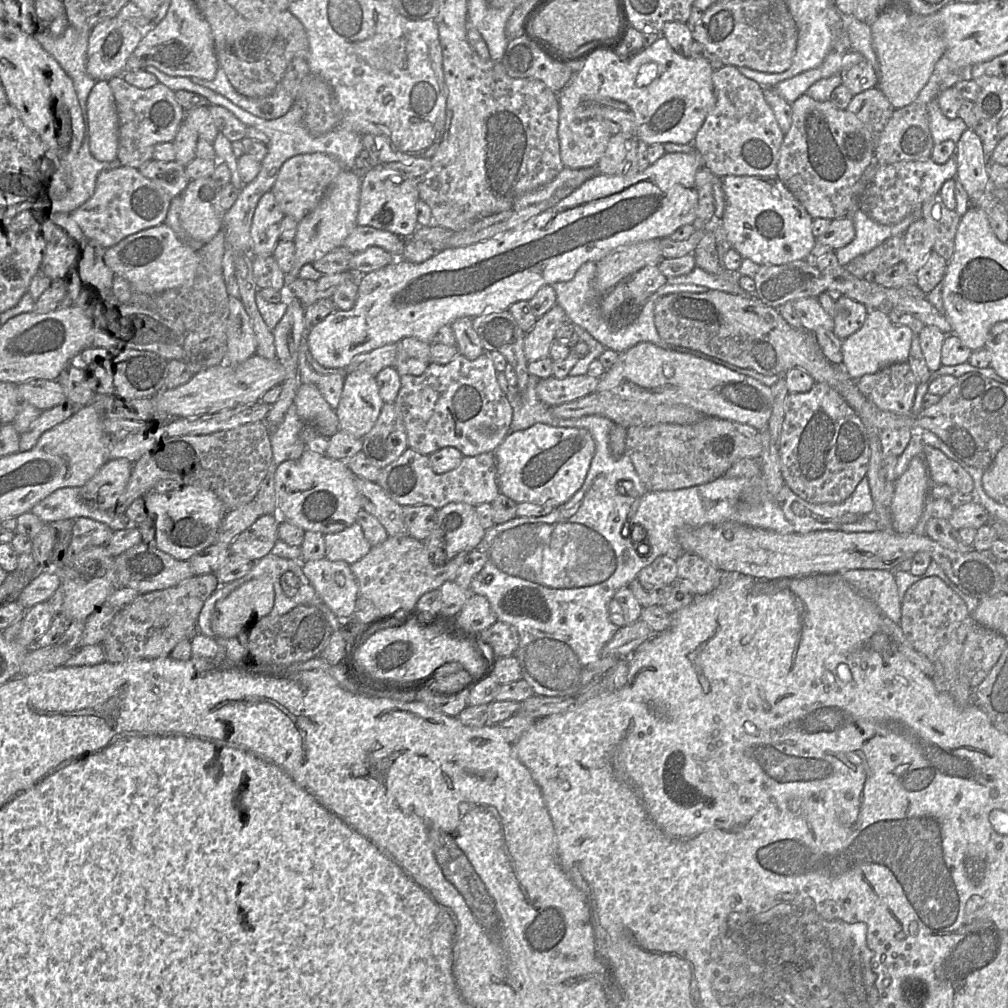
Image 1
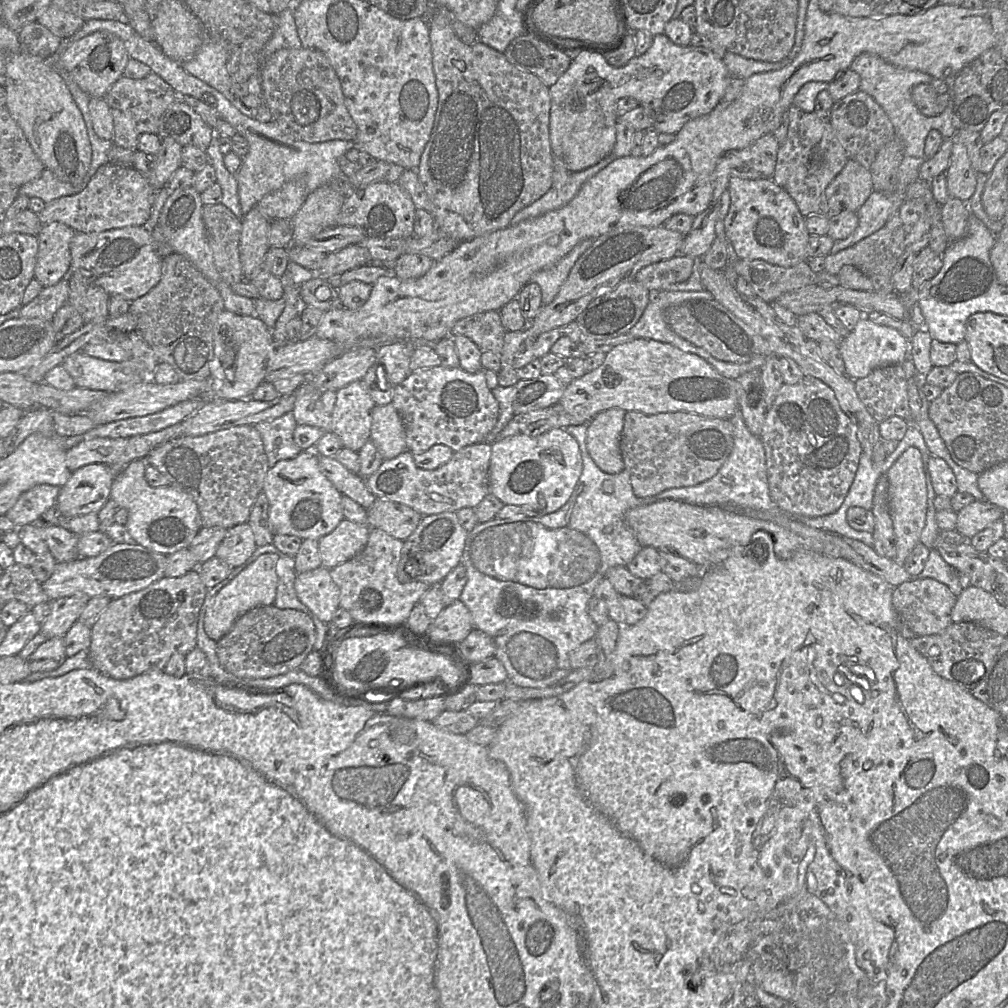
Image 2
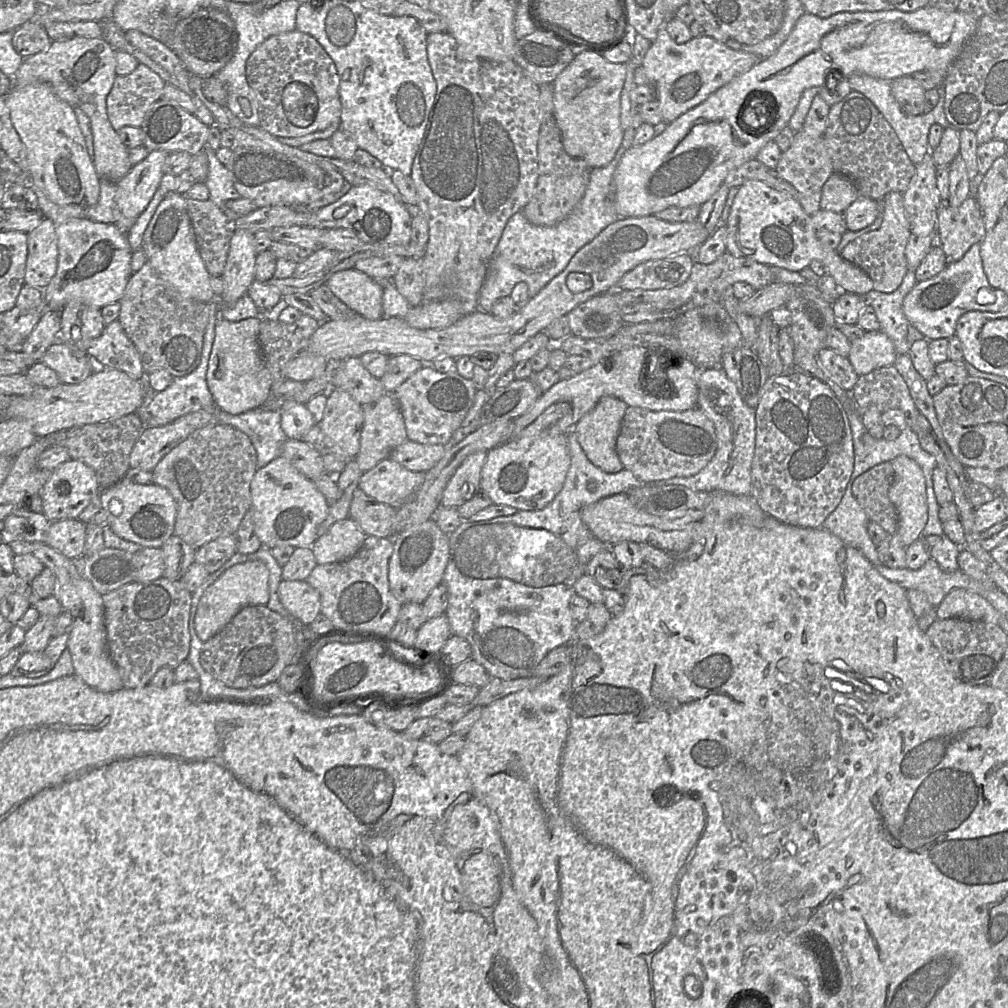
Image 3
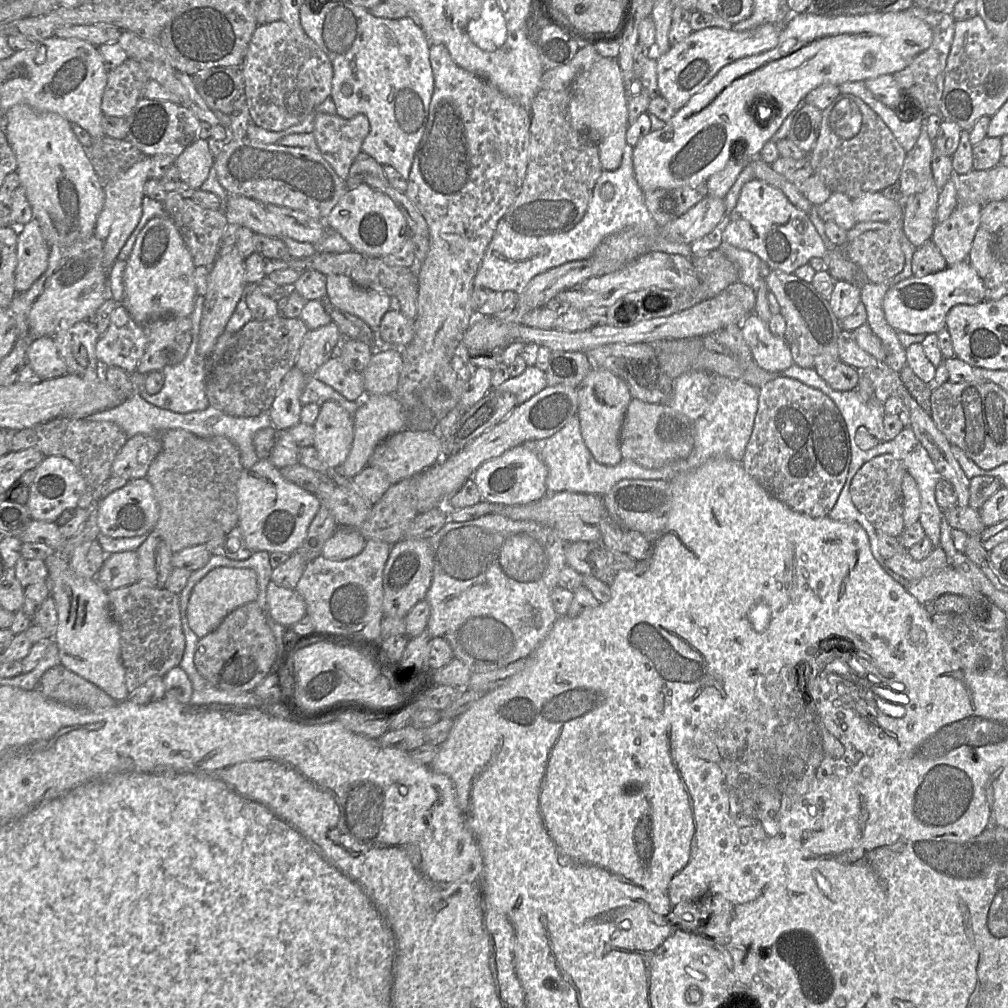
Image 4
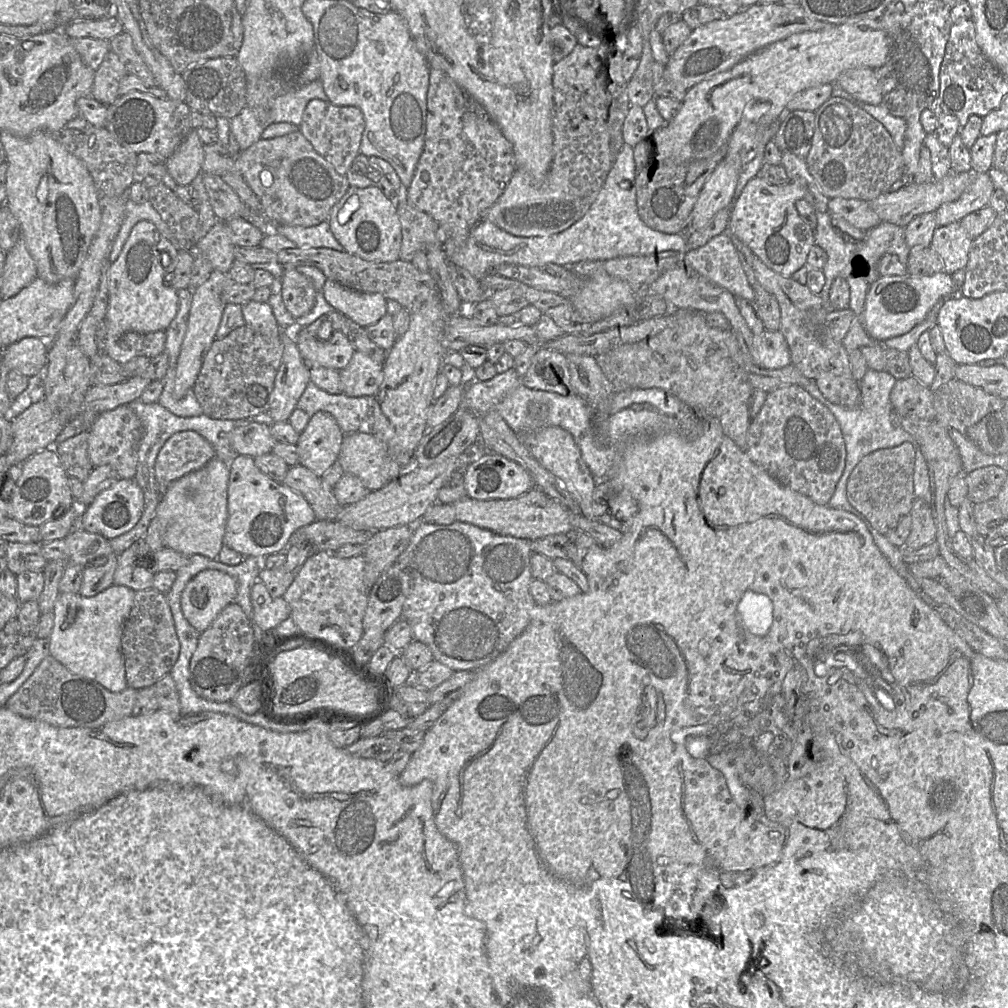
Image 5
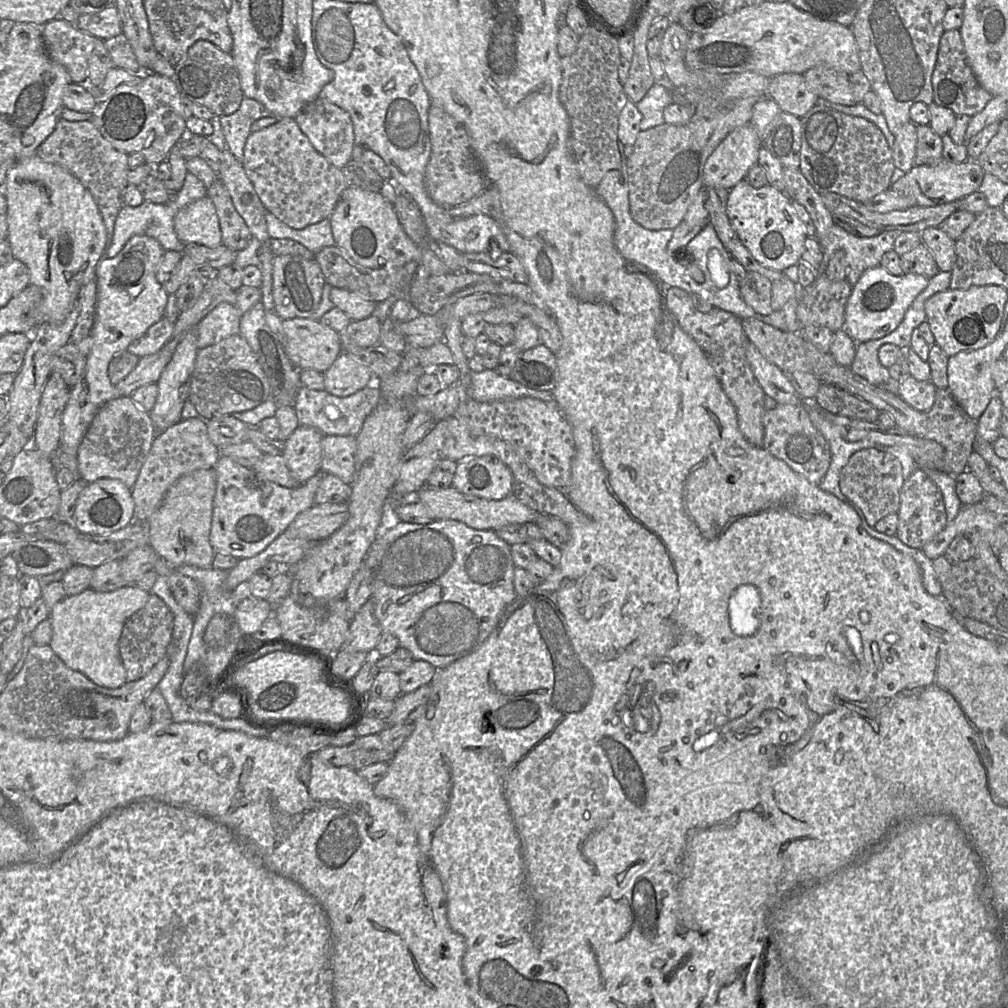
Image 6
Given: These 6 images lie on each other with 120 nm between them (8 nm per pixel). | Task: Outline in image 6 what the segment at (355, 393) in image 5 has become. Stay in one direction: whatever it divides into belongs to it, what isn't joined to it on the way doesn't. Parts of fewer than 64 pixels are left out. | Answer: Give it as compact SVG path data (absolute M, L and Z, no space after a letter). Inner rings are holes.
M341 353L323 375L324 390L339 397L349 396L368 386L373 379L376 379L368 367L356 362L347 353Z

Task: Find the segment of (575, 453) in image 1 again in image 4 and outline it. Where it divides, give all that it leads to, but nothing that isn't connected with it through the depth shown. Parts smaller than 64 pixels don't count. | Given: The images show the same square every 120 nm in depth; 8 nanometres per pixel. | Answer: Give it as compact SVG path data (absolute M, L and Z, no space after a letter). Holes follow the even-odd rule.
M519 445L482 463L470 479L473 479L477 485L483 501L502 505L519 505L537 501L547 494L547 475L547 467L537 454L528 445Z

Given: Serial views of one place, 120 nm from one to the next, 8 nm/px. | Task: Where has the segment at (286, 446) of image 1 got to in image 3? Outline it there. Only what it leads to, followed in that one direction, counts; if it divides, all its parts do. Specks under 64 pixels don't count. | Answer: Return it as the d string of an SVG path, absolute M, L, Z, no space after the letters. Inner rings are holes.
M261 407L237 415L217 411L216 417L218 424L232 426L249 437L256 451L258 469L282 455L288 438L281 428L280 409Z

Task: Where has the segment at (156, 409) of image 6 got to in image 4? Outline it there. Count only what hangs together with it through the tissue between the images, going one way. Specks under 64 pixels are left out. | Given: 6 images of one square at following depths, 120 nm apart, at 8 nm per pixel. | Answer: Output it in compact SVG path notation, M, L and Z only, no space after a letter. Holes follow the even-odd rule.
M234 246L229 253L217 257L210 268L197 348L198 353L205 358L210 355L218 337L225 331L227 322L235 311L237 303L243 298L243 291L247 284L244 278L244 260Z

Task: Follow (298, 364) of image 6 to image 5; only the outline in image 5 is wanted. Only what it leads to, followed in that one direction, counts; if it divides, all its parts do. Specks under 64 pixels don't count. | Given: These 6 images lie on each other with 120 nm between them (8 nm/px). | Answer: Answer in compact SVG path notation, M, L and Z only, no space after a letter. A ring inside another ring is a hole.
M305 327L296 328L292 334L301 356L310 367L341 370L347 366L356 351L340 331L333 331L326 341L309 334Z

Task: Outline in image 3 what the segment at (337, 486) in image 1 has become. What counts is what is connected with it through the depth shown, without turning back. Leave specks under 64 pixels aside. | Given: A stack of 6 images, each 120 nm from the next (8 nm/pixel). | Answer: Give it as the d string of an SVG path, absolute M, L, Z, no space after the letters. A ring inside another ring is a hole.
M279 456L255 472L250 492L255 533L262 546L312 547L317 539L317 528L327 517L330 504L311 479Z

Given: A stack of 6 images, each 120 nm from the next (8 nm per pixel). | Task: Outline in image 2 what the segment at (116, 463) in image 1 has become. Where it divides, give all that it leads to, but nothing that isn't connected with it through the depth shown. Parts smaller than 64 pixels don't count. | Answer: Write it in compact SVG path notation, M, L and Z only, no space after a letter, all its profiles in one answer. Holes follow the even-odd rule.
M100 463L88 464L72 471L68 481L60 487L55 508L65 520L78 515L98 513L109 499L116 473L113 467Z

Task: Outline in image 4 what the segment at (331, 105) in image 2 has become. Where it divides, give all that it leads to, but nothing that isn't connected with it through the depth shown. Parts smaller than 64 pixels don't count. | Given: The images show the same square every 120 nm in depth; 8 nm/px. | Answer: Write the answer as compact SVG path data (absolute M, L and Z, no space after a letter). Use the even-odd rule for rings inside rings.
M284 21L259 24L242 60L246 104L251 121L269 131L282 131L303 121L317 107L331 97L333 67L327 55L306 34L297 34Z

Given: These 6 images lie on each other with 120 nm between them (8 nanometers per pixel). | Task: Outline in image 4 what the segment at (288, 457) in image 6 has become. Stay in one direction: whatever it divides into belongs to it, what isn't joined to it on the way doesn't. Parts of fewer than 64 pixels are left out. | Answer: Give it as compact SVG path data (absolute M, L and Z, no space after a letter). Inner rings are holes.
M326 401L320 405L313 424L313 446L328 468L341 466L348 456L354 436L353 423L353 416L336 402Z

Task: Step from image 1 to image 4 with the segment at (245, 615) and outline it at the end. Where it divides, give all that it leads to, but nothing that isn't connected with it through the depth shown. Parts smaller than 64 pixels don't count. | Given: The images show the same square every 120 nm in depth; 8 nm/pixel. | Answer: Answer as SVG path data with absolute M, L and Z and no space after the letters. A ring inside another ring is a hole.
M217 567L209 571L193 588L186 615L193 632L202 638L215 630L223 619L237 607L258 596L256 572L250 568Z

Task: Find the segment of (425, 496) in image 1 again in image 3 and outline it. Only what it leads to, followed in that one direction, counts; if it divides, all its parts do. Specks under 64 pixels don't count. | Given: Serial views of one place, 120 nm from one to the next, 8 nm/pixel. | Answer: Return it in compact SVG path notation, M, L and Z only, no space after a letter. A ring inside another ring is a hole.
M479 451L462 462L443 491L440 506L457 508L472 498L480 489L481 471L487 455L487 451ZM385 459L362 474L359 487L370 497L397 509L412 498L424 479L425 472L413 472Z

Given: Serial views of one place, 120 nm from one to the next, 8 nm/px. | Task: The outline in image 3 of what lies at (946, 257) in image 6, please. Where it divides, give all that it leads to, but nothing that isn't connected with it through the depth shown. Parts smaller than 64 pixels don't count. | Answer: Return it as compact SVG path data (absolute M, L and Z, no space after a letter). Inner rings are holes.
M972 194L958 207L943 204L937 215L937 243L949 261L960 260L975 243L986 235L983 216Z

